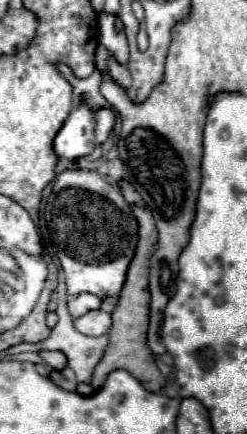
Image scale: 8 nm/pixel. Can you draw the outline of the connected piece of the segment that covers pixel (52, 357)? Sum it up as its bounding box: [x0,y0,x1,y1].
[40,351,66,369]

